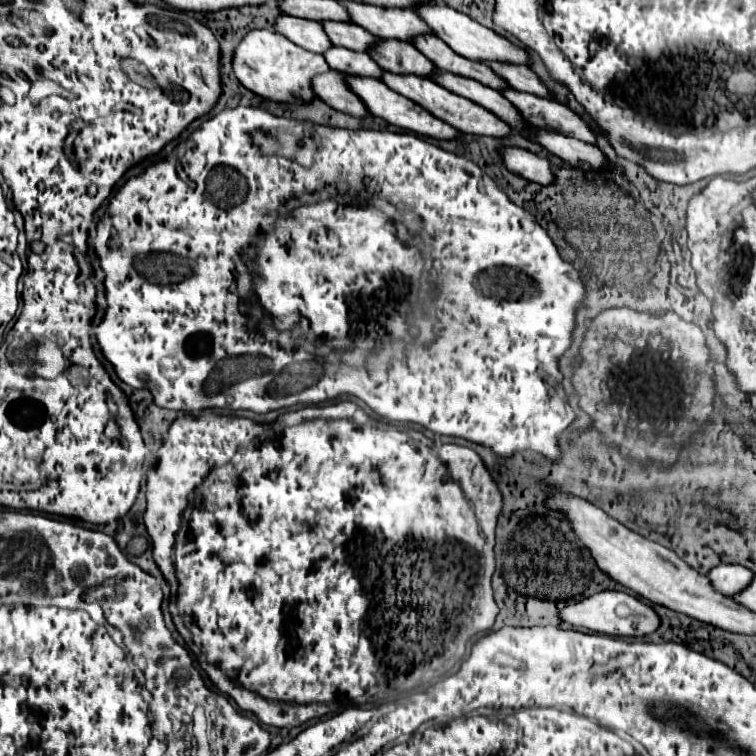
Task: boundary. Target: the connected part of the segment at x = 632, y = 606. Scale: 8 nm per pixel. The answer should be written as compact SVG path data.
M601 591L587 599L581 599L579 603L567 605L559 611L559 619L563 623L569 623L571 627L579 627L585 631L605 633L605 635L623 635L623 637L647 635L659 627L659 617L647 603L621 591Z

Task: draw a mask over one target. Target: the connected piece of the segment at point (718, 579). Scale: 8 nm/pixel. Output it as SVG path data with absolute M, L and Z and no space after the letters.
M717 565L707 573L707 579L711 581L717 593L733 595L749 585L749 581L753 579L753 573L743 565Z

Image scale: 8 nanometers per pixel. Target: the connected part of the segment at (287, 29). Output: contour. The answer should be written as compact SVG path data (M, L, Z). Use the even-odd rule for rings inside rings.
M279 15L273 21L273 29L275 29L275 33L293 41L295 45L299 45L307 51L313 51L313 53L323 53L325 49L331 47L319 21L299 19L299 17L291 17L291 15Z

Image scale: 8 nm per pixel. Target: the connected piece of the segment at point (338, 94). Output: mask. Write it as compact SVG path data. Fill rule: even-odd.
M327 71L323 75L315 75L311 87L321 101L325 101L327 105L331 105L337 111L343 111L343 113L349 113L355 117L363 117L367 113L363 101L347 89L347 85L343 83L343 79L337 71Z

